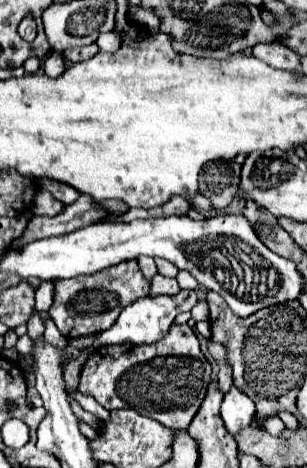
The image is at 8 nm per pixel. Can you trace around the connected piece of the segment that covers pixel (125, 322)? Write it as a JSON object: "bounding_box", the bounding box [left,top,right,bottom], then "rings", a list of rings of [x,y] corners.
{"bounding_box":[92,290,197,347],"rings":[[[181,290],[175,296],[145,296],[137,300],[135,304],[123,308],[119,320],[113,324],[113,328],[100,333],[92,346],[101,347],[108,345],[125,344],[153,344],[159,342],[163,336],[167,336],[167,330],[171,328],[173,320],[181,312],[189,312],[197,304],[197,292],[195,290]]]}

